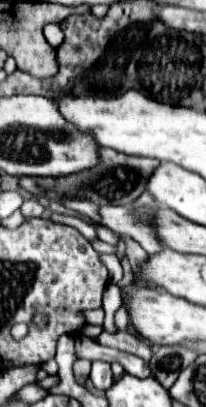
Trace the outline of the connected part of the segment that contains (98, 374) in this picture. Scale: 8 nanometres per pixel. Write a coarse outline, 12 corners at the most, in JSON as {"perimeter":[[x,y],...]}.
{"perimeter":[[94,361],[90,379],[94,387],[106,391],[112,387],[110,363]]}

